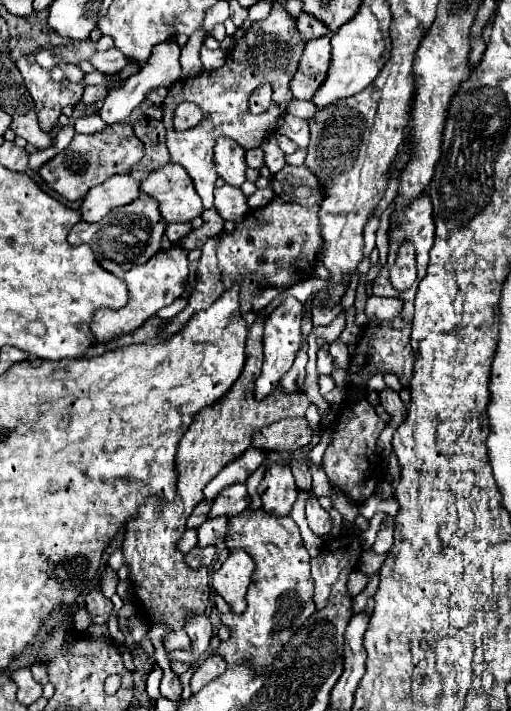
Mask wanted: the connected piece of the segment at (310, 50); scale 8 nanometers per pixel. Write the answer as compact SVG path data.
M321 36L315 40L309 40L299 68L291 80L291 92L299 100L311 100L311 96L317 92L317 88L327 78L331 64L331 42L329 36Z

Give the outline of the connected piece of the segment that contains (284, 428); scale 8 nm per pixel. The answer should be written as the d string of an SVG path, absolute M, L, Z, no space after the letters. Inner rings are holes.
M307 418L279 420L267 428L261 428L253 434L255 448L263 450L299 450L305 448L313 438L313 428Z

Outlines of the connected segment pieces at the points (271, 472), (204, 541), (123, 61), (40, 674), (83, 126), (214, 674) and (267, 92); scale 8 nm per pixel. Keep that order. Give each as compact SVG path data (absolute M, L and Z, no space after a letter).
M273 464L267 468L257 488L263 508L273 516L289 516L297 500L297 486L289 466Z
M217 516L217 518L207 518L199 528L197 528L197 546L209 546L209 544L221 544L227 534L227 516Z
M111 48L105 52L95 52L91 56L91 64L103 74L115 74L121 68L125 68L129 64L129 60L125 56L121 56L121 52L117 48Z
M35 662L33 668L31 668L31 672L33 672L35 682L39 682L39 684L43 684L43 686L49 682L49 676L47 676L47 664L43 664L43 662Z
M93 114L93 116L81 116L81 118L77 118L73 128L79 134L97 134L97 132L105 130L107 124L103 124L103 120L97 114Z
M213 654L213 656L209 656L197 670L195 670L195 674L193 674L193 678L191 678L191 692L195 694L195 692L199 692L205 684L209 684L211 680L215 680L215 678L219 678L223 672L225 672L225 660L221 658L221 656L217 656L217 654Z
M269 86L257 88L257 92L251 94L251 112L265 112L269 100L271 100L271 88Z

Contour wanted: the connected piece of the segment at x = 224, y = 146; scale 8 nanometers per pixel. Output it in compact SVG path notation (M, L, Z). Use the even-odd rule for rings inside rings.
M219 138L215 144L215 166L217 174L231 186L241 186L245 182L245 150L229 138Z

